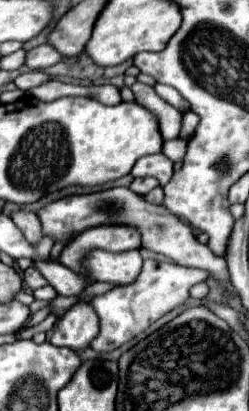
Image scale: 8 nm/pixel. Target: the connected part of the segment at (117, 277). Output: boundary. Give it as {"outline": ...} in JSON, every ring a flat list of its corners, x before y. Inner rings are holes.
{"outline":[[94,248,84,256,82,266,98,282,130,284,138,278,138,272,142,268,142,256,138,250,116,254,116,252]]}

